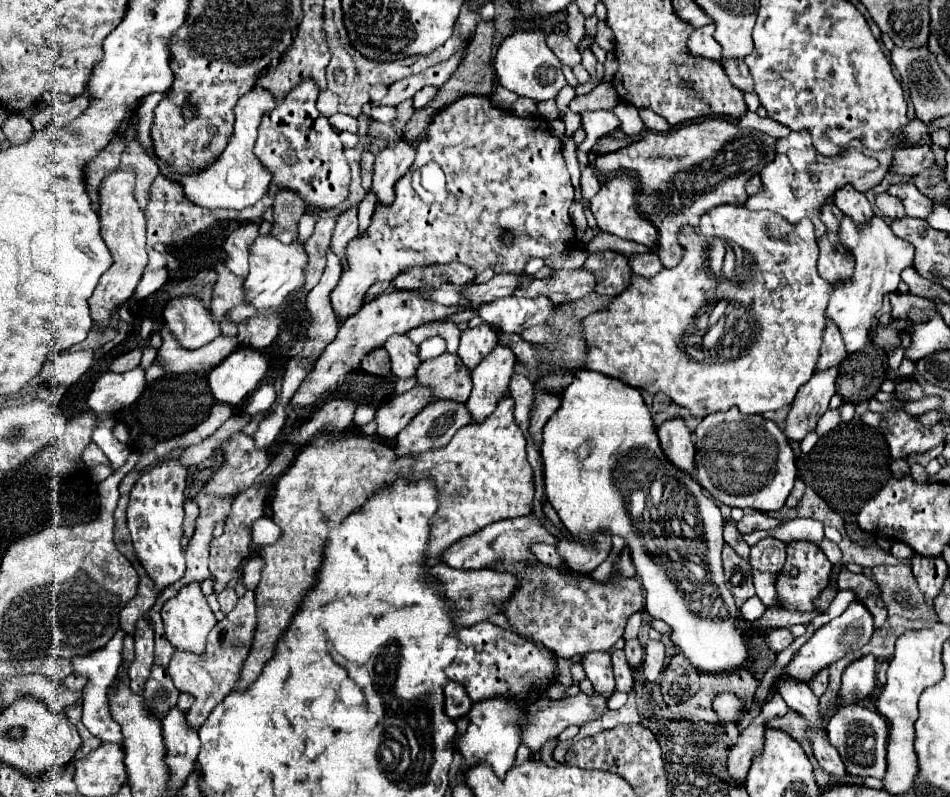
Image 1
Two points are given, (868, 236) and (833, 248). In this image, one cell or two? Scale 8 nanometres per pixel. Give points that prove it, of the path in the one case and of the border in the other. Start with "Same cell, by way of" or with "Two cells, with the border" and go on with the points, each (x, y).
Two cells, with the border (834, 286), (842, 286), (843, 283), (851, 282), (855, 268), (852, 253), (843, 241), (840, 240), (839, 233), (843, 215)

